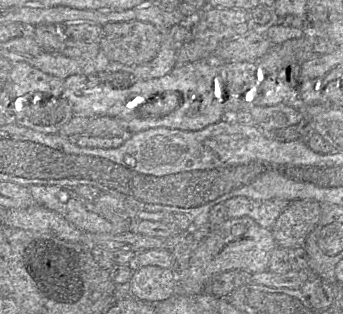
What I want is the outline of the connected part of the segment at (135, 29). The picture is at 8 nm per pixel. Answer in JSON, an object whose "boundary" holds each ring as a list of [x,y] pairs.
{"boundary":[[[137,20],[111,22],[102,26],[100,49],[113,61],[140,65],[153,60],[160,50],[161,29]]]}

